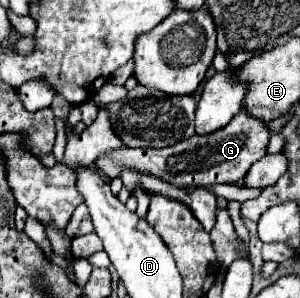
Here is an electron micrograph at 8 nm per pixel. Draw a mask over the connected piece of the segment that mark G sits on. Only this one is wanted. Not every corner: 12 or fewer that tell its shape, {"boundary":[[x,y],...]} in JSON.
{"boundary":[[241,111],[165,149],[99,157],[177,187],[237,183],[267,155],[269,123]]}

